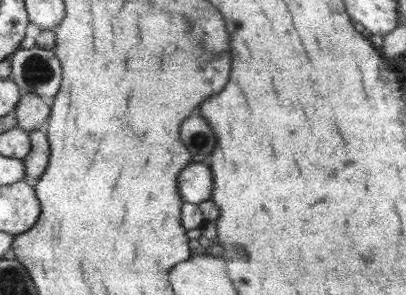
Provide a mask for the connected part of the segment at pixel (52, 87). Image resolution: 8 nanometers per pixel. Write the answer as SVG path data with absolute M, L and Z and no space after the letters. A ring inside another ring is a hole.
M40 46L20 48L13 56L13 78L23 90L24 96L34 93L43 96L54 105L56 95L62 89L65 70L54 49Z

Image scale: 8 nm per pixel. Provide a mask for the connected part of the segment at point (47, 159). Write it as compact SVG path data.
M46 129L32 131L30 134L33 148L31 154L24 159L28 170L25 182L36 186L48 171L52 156L51 141Z

